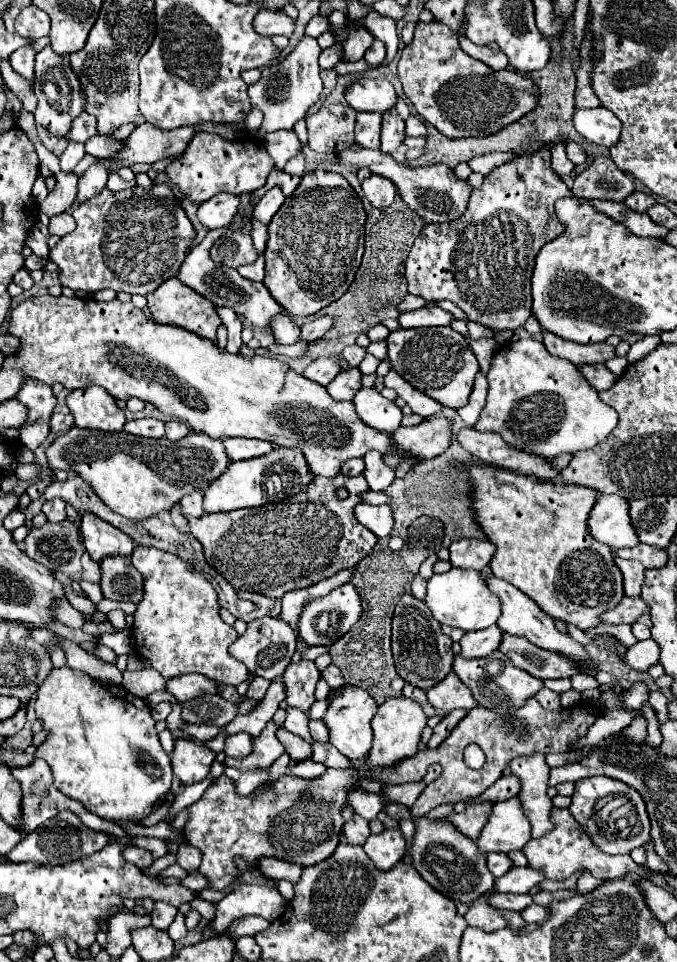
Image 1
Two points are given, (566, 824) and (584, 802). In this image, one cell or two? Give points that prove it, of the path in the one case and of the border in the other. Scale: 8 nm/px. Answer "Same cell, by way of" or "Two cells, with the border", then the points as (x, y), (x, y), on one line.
Two cells, with the border (570, 808), (577, 824), (580, 824), (581, 828), (590, 836), (593, 844), (597, 845), (597, 848), (600, 848), (604, 853), (612, 855)

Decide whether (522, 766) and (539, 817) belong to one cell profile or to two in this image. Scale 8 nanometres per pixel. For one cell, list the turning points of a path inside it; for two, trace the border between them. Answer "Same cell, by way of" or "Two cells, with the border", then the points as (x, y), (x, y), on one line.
Same cell, by way of (528, 792)

